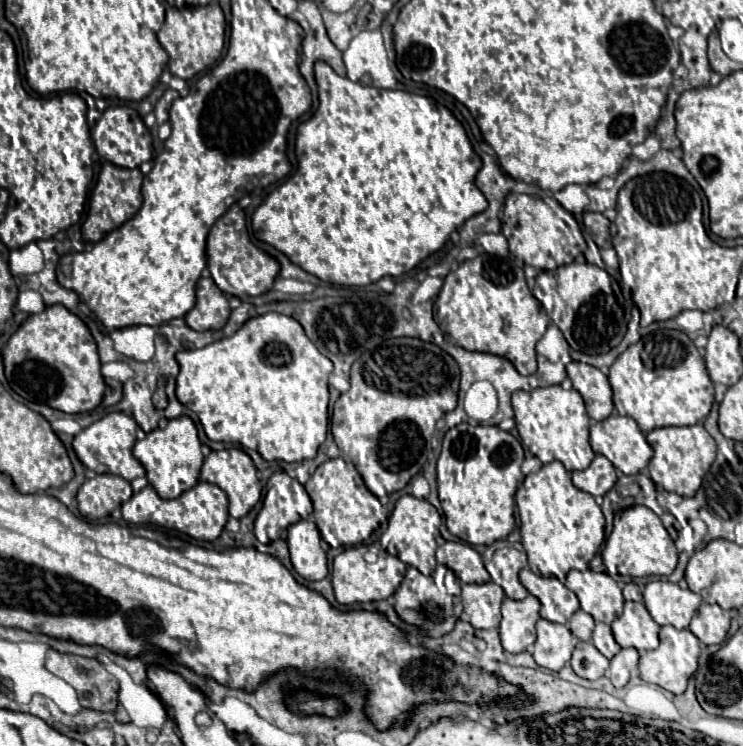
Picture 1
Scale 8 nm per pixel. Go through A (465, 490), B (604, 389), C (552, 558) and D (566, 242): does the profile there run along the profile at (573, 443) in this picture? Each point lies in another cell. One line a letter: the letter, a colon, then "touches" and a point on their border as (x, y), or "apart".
A: touches (522, 445)
B: touches (583, 403)
C: touches (561, 463)
D: apart

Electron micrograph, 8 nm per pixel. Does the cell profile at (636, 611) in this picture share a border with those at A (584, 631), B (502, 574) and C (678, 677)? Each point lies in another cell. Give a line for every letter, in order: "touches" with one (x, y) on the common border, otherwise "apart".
A: apart
B: apart
C: touches (658, 643)

